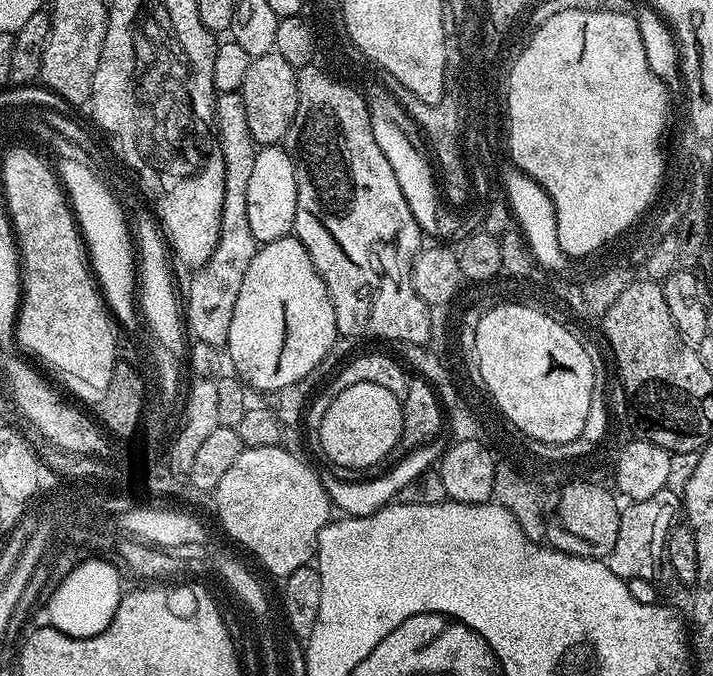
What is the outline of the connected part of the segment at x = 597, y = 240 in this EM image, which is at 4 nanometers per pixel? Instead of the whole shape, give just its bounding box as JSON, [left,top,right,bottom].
[507,6,670,258]

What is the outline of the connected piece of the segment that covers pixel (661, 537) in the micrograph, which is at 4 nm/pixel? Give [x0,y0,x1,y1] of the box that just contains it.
[606,488,682,582]

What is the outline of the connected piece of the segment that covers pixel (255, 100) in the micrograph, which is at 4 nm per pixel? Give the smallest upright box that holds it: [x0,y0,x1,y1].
[239,50,298,145]

